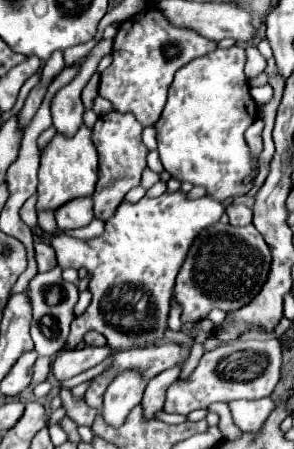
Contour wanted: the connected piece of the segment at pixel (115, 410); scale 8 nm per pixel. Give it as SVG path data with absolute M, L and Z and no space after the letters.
M127 370L125 374L119 374L103 394L101 416L105 418L105 422L113 428L119 428L121 424L125 424L129 412L137 404L141 404L143 390L145 390L145 384L143 384L141 372Z

